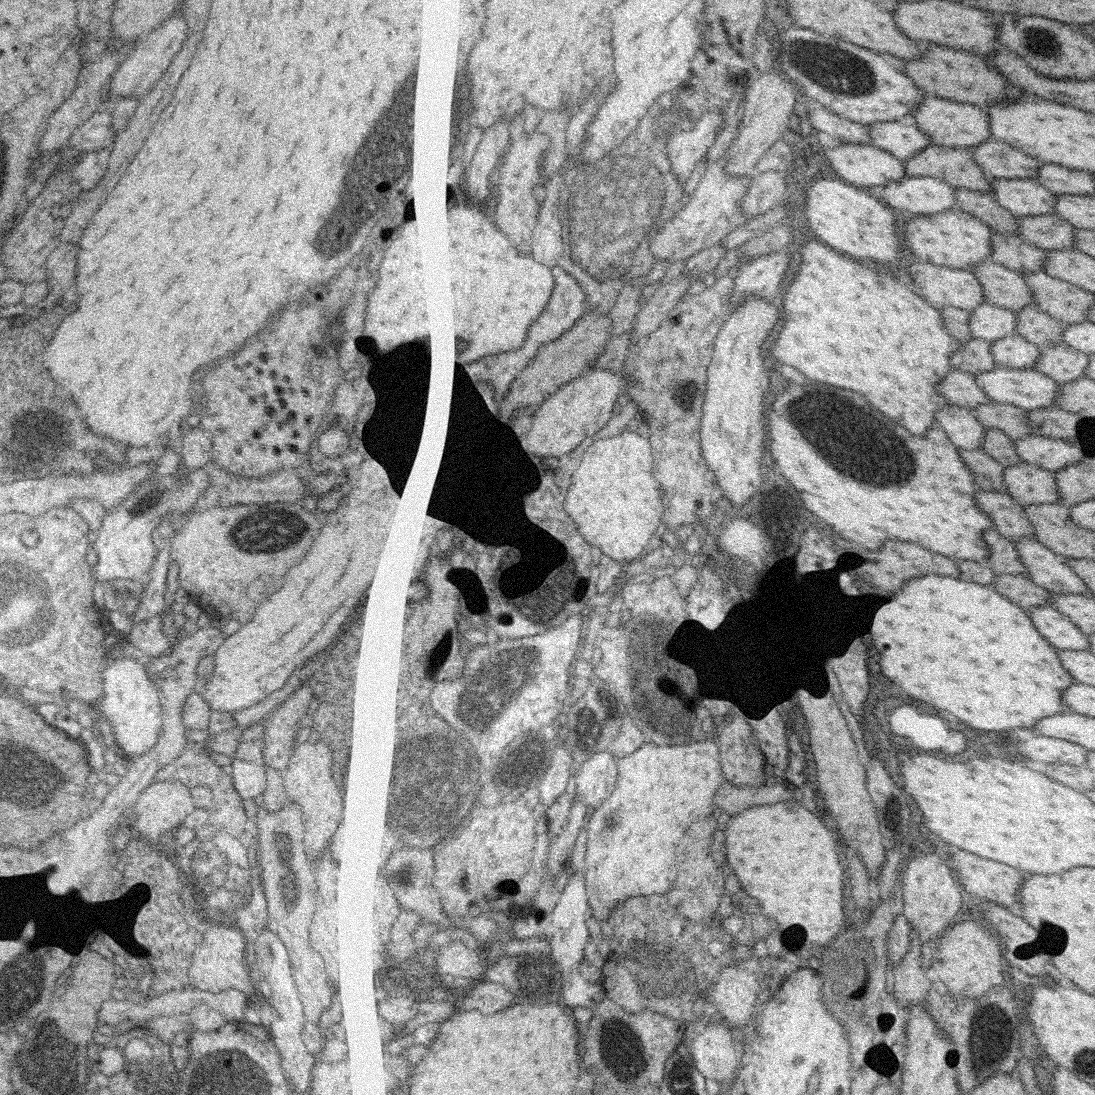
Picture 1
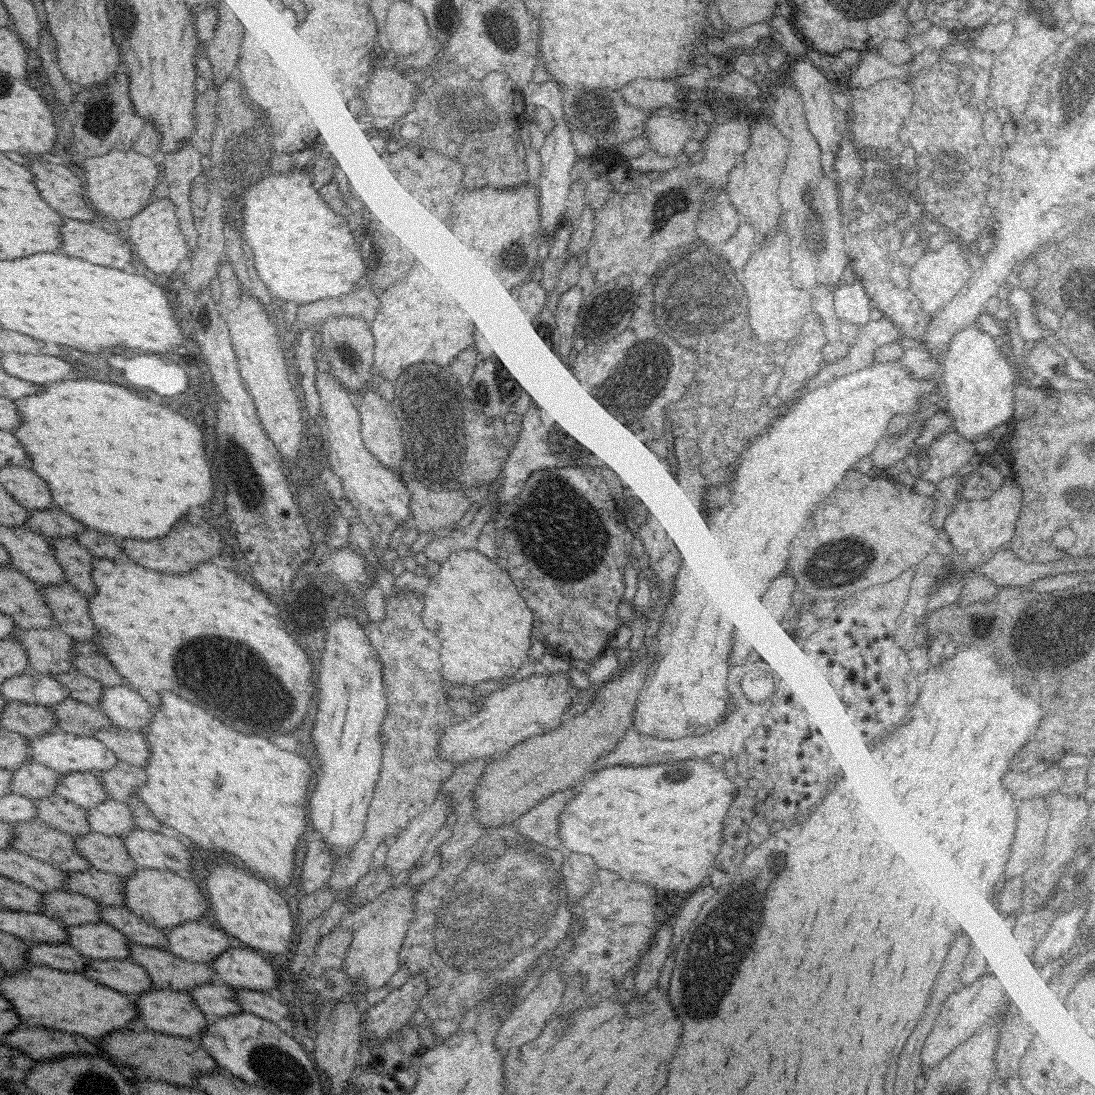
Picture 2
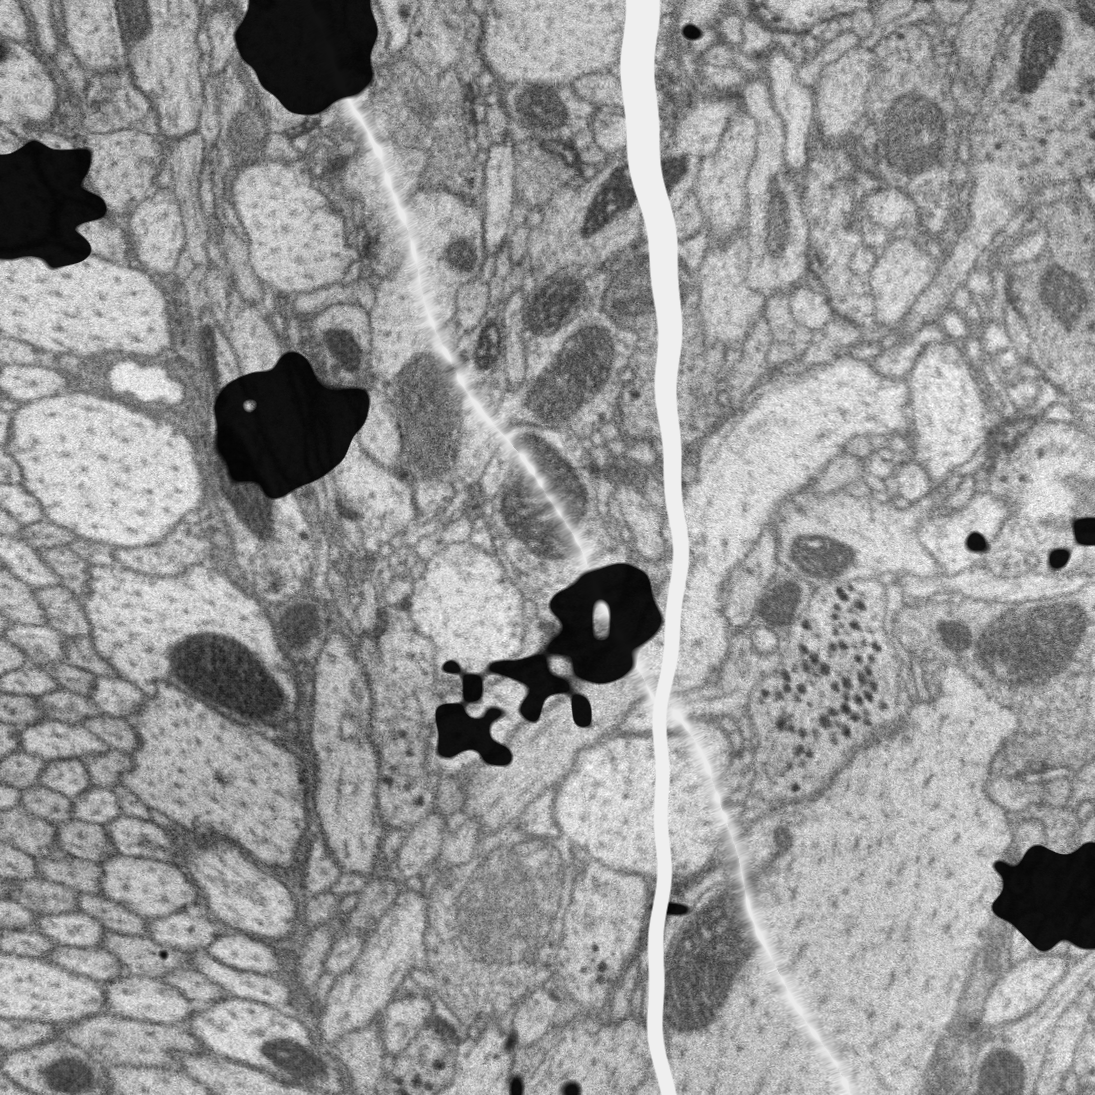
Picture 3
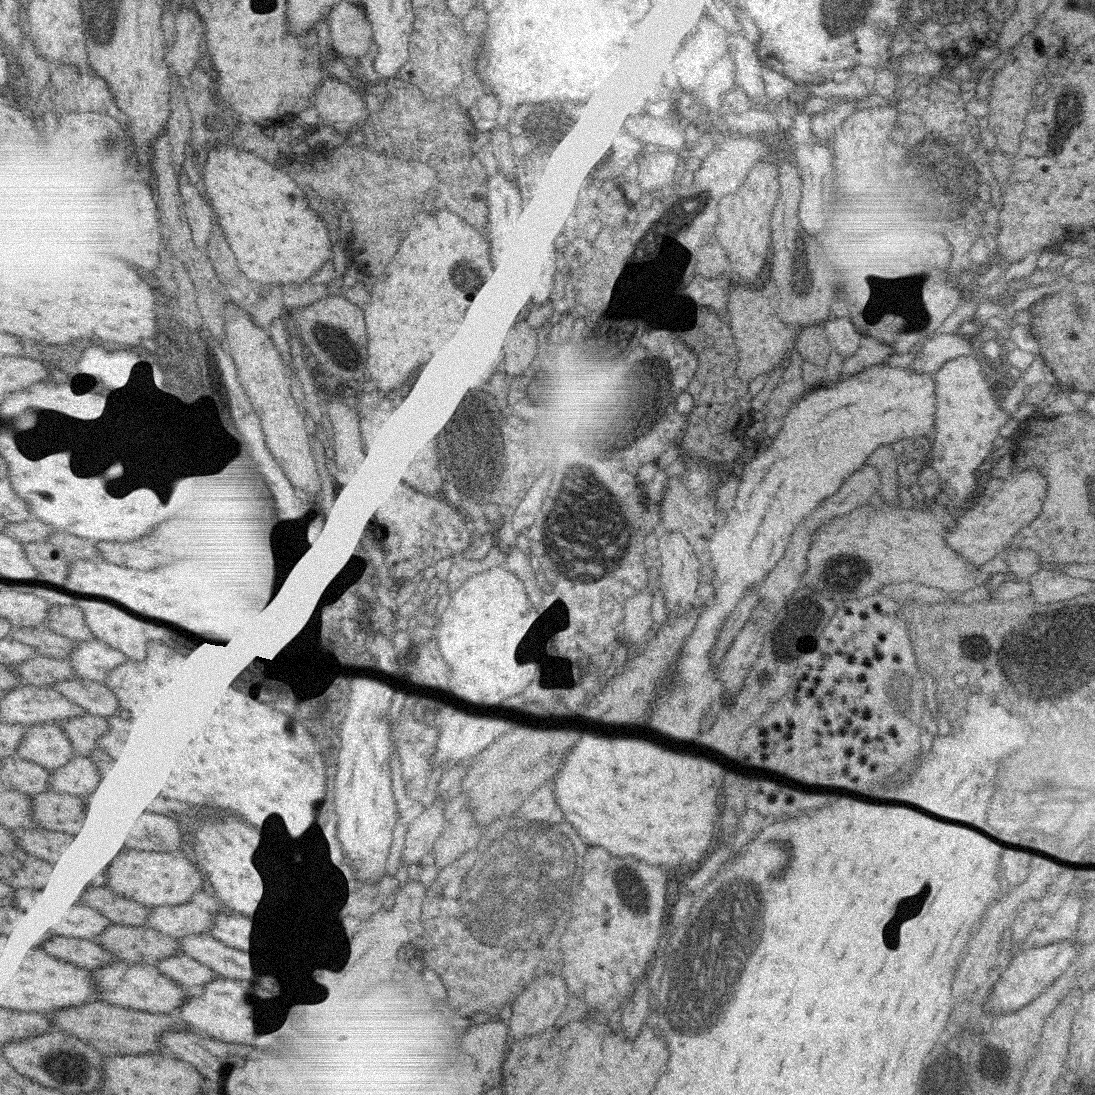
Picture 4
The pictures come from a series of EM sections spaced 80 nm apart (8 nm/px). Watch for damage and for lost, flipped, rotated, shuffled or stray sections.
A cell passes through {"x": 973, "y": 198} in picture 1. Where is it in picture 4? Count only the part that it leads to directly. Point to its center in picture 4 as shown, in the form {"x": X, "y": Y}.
{"x": 119, "y": 911}

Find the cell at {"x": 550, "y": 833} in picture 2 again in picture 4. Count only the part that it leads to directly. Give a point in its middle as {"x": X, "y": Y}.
{"x": 541, "y": 807}

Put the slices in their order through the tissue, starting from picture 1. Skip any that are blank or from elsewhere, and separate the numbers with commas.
1, 2, 3, 4

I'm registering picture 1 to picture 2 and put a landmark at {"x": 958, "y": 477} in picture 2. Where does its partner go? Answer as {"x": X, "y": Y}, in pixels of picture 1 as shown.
{"x": 143, "y": 607}

